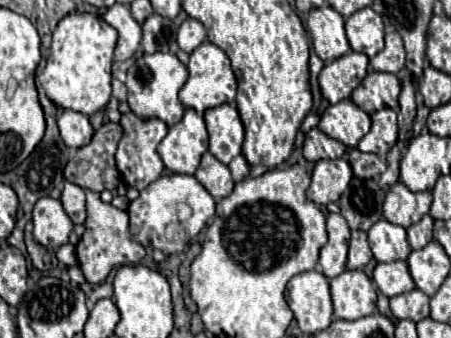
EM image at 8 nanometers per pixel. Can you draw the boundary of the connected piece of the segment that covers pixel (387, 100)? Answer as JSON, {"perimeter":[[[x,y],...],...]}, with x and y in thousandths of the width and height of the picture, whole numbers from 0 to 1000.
{"perimeter":[[[818,210],[814,228],[800,240],[800,251],[778,275],[778,293],[809,334],[827,334],[849,317],[880,322],[885,269],[889,269],[889,240],[880,222]]]}

